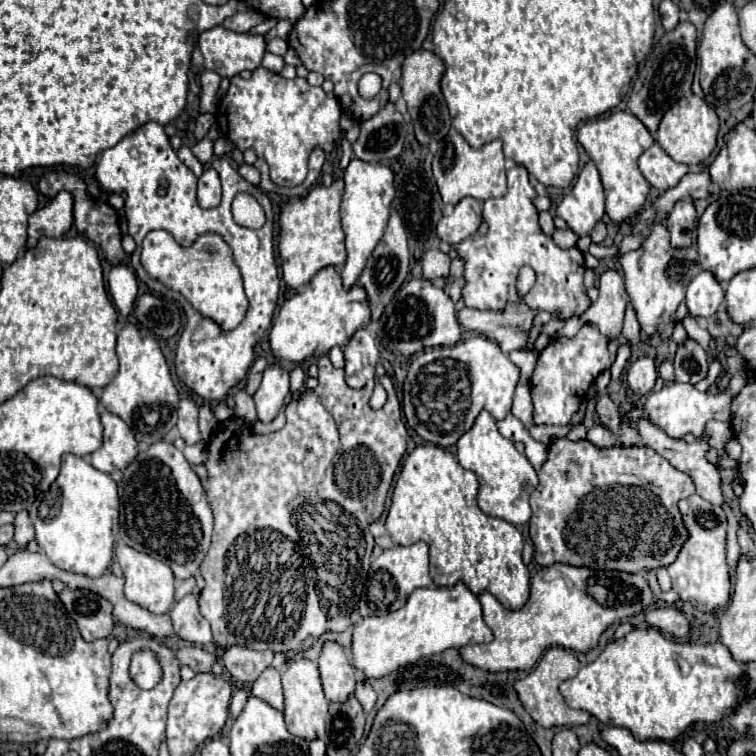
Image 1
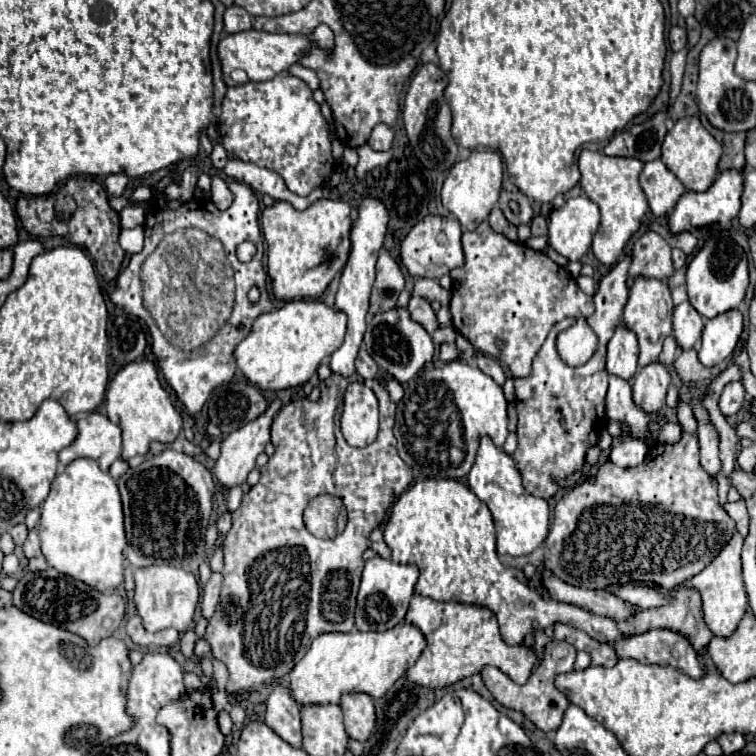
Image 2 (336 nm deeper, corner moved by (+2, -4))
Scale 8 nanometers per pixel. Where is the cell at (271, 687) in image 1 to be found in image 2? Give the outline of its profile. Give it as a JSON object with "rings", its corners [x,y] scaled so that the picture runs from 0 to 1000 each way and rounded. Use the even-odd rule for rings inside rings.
{"rings":[[[366,906],[351,938],[351,956],[382,985],[398,988],[398,959],[396,959],[396,935],[382,914],[382,909]]]}

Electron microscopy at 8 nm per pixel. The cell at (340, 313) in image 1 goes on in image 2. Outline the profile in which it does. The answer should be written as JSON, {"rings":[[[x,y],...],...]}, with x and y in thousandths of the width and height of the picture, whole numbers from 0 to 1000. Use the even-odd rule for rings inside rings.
{"rings":[[[390,396],[345,417],[332,440],[313,456],[313,485],[343,515],[382,515],[409,504],[422,480],[451,459],[459,417],[425,396]]]}

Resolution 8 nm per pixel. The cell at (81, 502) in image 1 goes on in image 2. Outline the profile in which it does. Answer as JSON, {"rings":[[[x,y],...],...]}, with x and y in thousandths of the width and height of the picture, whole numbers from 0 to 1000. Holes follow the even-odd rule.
{"rings":[[[99,607],[78,623],[54,668],[49,702],[54,729],[75,755],[131,782],[147,782],[163,771],[163,724],[168,716],[160,657],[147,628],[134,623],[123,607]]]}

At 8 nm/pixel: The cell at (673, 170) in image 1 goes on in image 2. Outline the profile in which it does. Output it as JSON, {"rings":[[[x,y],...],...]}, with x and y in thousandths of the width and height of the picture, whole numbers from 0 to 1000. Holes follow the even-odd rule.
{"rings":[[[874,210],[853,216],[845,239],[866,287],[882,284],[906,255],[903,242],[877,218]]]}

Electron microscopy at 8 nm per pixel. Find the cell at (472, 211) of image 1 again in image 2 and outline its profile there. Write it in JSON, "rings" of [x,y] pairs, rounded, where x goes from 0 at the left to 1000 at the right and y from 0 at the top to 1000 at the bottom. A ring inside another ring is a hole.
{"rings":[[[565,284],[557,290],[541,311],[530,321],[530,345],[546,366],[570,366],[581,369],[602,353],[612,351],[612,329],[610,329],[610,298],[599,284]]]}

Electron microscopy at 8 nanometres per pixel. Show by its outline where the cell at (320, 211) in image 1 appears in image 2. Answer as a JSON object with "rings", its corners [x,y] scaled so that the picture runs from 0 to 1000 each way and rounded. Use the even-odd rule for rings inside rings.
{"rings":[[[422,263],[403,279],[393,279],[385,269],[366,266],[345,282],[345,304],[356,324],[356,366],[366,396],[422,393],[440,366],[454,358],[462,337],[464,274],[456,266]]]}

